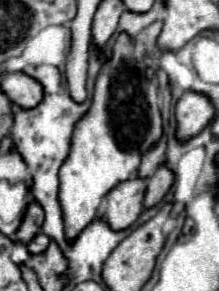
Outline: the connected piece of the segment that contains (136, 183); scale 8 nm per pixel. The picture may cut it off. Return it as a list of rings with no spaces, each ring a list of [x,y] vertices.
[[[142,177],[126,179],[118,183],[118,187],[112,187],[112,191],[106,195],[104,219],[110,223],[112,229],[120,231],[130,227],[144,211],[142,199],[144,199],[146,183],[148,181]]]

